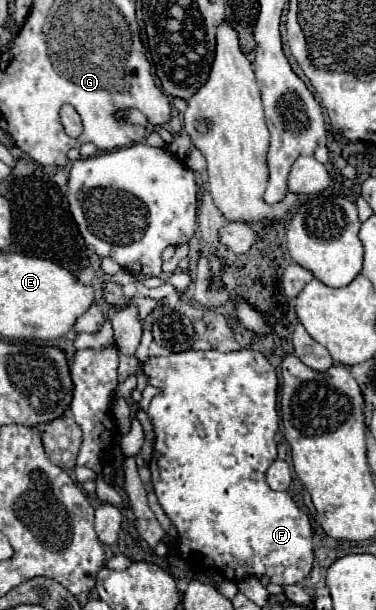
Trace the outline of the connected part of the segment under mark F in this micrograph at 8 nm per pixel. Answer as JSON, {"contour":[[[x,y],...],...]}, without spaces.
{"contour":[[[216,349],[212,351],[184,351],[184,353],[172,353],[166,357],[150,357],[144,365],[144,373],[148,377],[148,383],[162,389],[162,395],[156,395],[148,407],[148,415],[154,425],[156,433],[156,443],[154,443],[154,453],[152,453],[152,483],[154,483],[154,493],[158,497],[158,503],[162,505],[164,513],[170,517],[170,521],[178,529],[178,551],[186,561],[200,561],[202,565],[218,569],[226,579],[230,581],[240,581],[248,575],[262,577],[268,575],[272,583],[276,585],[292,585],[300,583],[304,577],[308,577],[314,561],[312,553],[312,525],[308,515],[292,501],[288,493],[274,491],[266,483],[266,471],[276,459],[276,441],[274,435],[278,431],[278,411],[276,411],[276,401],[278,401],[278,377],[274,367],[268,363],[268,359],[252,349],[240,349],[240,351],[230,351],[230,353],[220,353]]]}

